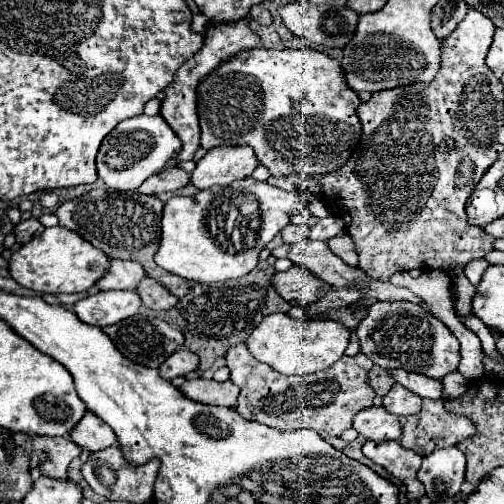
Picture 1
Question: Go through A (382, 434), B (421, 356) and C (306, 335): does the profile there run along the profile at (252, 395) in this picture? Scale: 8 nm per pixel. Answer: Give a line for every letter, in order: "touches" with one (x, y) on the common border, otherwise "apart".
A: touches (360, 412)
B: touches (367, 356)
C: touches (283, 373)

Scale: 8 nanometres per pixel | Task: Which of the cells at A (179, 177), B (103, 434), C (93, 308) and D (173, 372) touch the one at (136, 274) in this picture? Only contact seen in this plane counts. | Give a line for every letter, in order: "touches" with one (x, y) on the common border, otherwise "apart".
A: apart
B: apart
C: touches (115, 290)
D: apart

